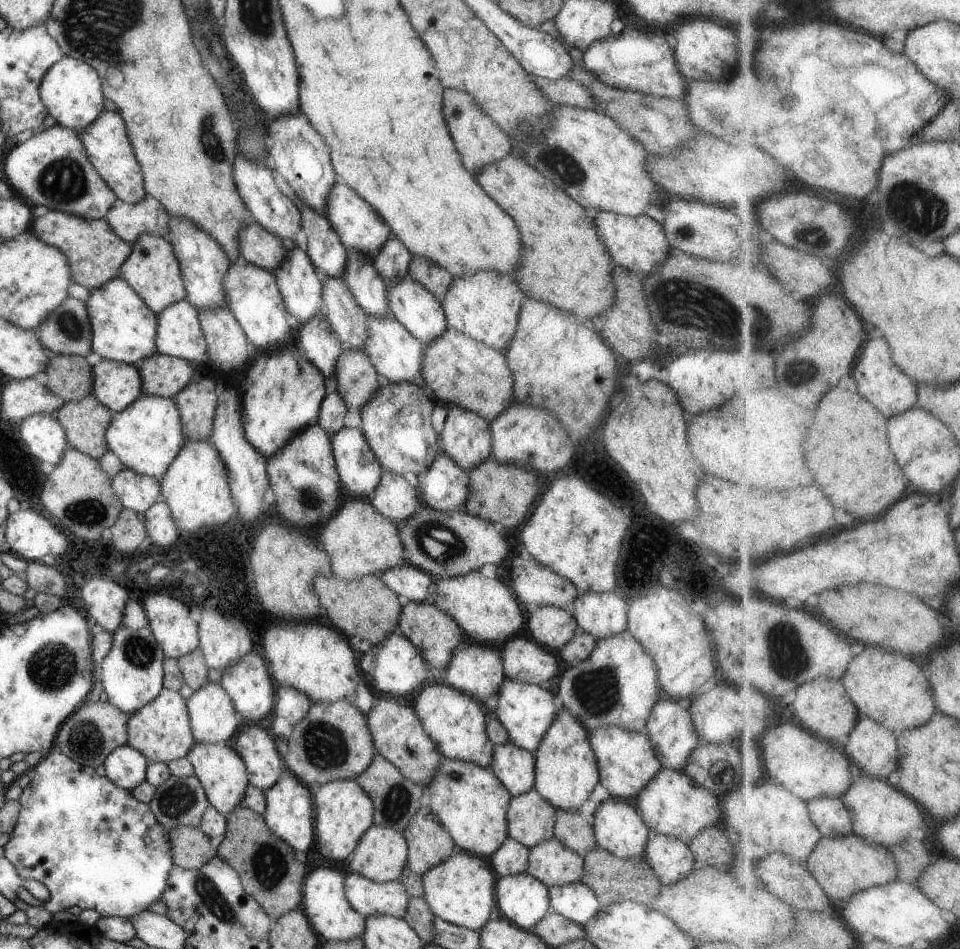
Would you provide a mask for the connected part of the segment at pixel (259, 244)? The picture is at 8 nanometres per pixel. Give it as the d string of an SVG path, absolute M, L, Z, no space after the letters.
M256 222L249 223L238 234L238 254L241 260L272 272L280 268L282 262L286 262L286 246L287 244Z

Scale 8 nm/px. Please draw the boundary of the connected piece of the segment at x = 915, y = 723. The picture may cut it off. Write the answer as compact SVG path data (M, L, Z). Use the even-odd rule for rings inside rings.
M868 646L863 653L850 662L848 674L843 679L850 696L860 709L861 718L874 718L886 728L894 730L898 738L906 730L926 726L936 710L936 691L928 672L907 654L888 652L884 648Z

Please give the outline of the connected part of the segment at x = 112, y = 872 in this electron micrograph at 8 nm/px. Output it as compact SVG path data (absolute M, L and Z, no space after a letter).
M53 749L49 756L42 759L40 763L33 766L34 778L32 782L23 789L21 796L17 799L20 802L21 810L18 821L12 833L9 835L8 843L4 847L5 858L14 866L18 875L23 880L36 880L44 884L50 891L50 899L48 901L40 901L34 898L26 888L21 887L17 893L17 899L24 902L27 906L39 906L46 909L49 913L68 911L71 907L78 906L82 911L85 909L96 910L101 917L119 917L130 919L135 915L148 911L148 908L155 902L162 899L169 886L169 877L175 868L173 853L171 850L169 832L166 831L154 817L150 808L145 803L140 803L128 790L113 784L106 776L98 776L95 770L90 767L82 767L80 764L73 762L66 754L59 750Z

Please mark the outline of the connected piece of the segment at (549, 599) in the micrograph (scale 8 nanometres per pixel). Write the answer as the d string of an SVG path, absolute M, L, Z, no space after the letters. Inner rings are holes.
M525 553L510 562L510 588L522 604L536 606L570 609L579 596L570 580Z

